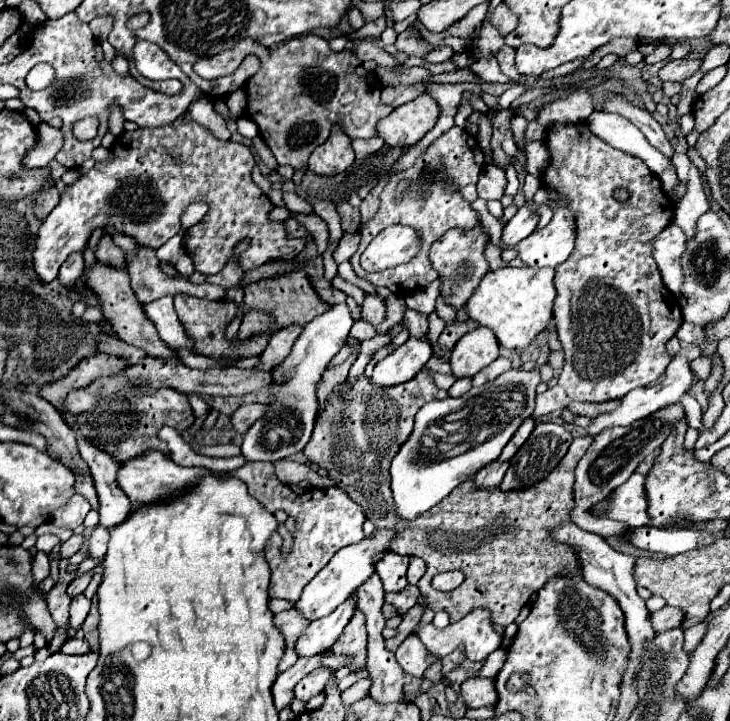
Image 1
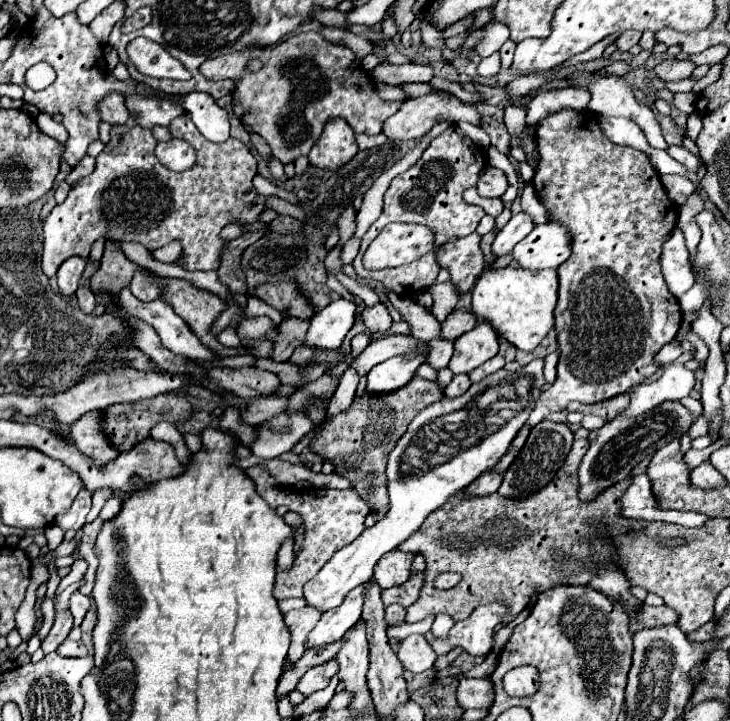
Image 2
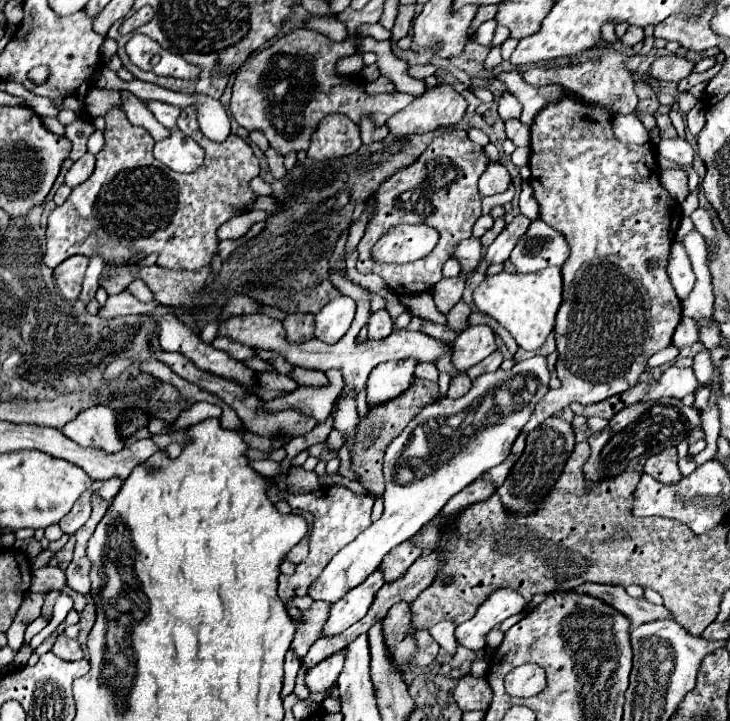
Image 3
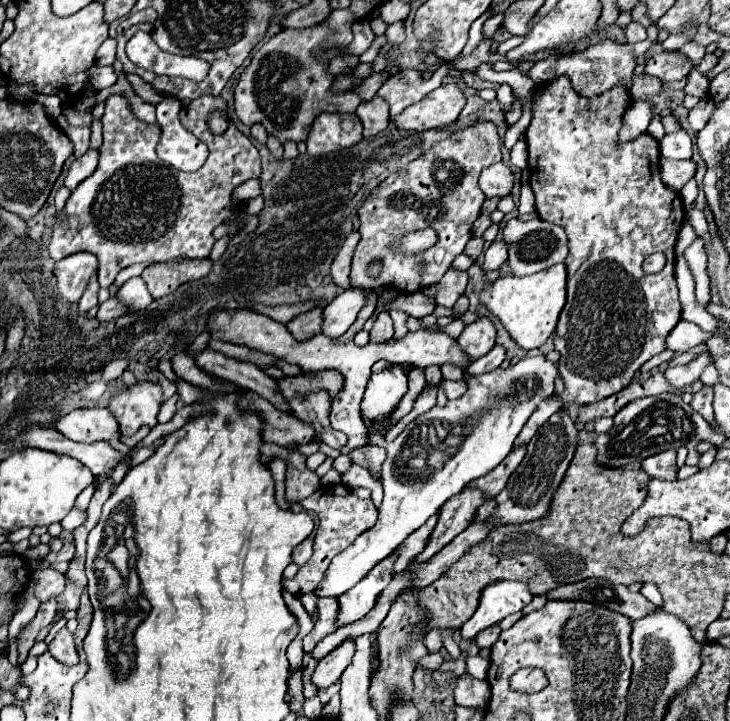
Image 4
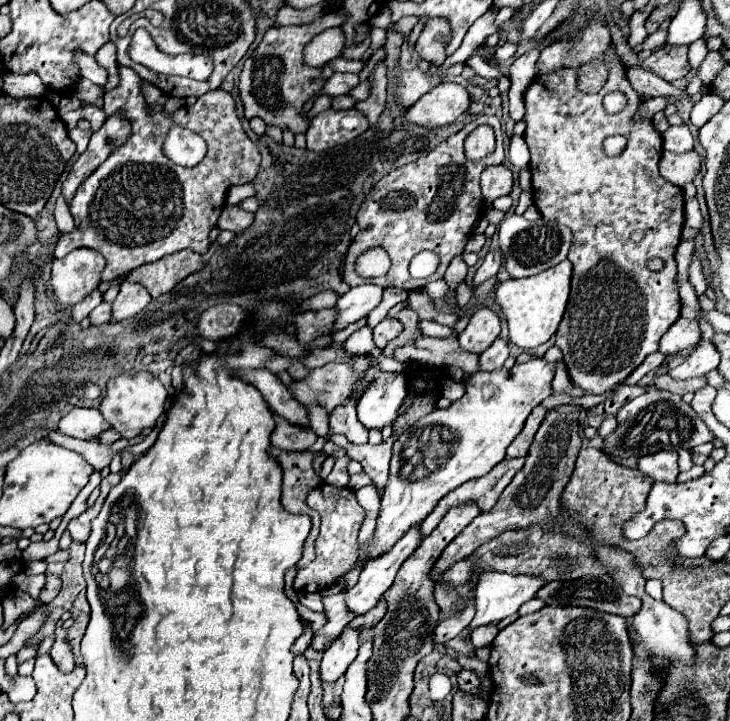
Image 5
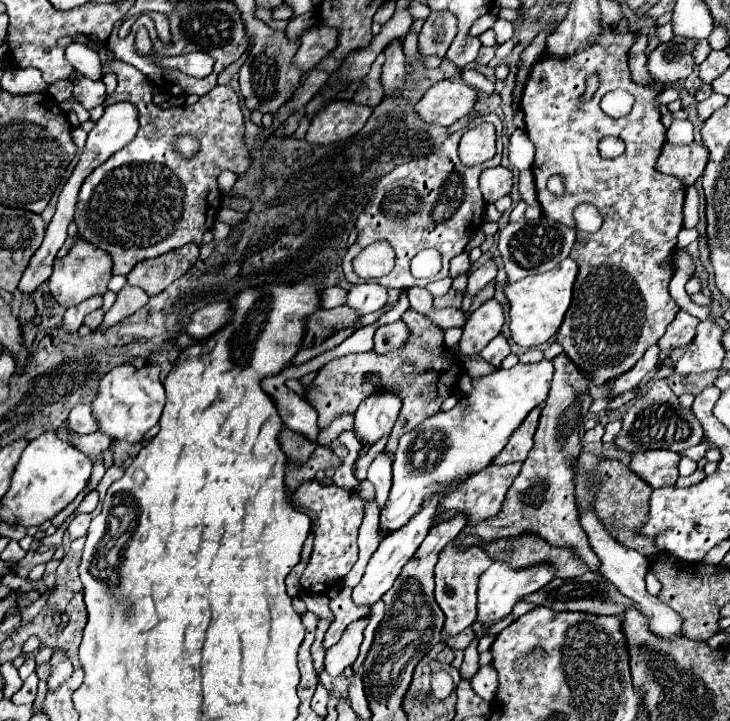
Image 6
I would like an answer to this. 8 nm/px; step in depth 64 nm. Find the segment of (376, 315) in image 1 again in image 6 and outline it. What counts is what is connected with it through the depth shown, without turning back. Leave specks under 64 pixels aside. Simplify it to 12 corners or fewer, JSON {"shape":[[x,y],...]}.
{"shape":[[402,320],[380,326],[374,352],[400,350],[410,338]]}

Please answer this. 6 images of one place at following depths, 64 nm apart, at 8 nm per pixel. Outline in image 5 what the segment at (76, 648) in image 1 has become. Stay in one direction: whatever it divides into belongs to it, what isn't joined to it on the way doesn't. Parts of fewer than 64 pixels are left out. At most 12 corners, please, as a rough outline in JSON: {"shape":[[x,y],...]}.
{"shape":[[56,628],[56,642],[50,650],[60,672],[74,670],[66,630]]}

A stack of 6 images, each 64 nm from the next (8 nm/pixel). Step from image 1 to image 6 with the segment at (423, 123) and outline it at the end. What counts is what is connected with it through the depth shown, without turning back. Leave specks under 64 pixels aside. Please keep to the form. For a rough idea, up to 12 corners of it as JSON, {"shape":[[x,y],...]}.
{"shape":[[440,80],[416,104],[422,120],[452,126],[474,112],[478,94]]}

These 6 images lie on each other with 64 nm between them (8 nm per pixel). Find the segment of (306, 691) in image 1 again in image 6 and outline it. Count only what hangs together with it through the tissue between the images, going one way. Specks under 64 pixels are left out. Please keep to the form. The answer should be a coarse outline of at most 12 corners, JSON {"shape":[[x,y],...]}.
{"shape":[[370,618],[354,620],[326,652],[324,668],[338,676],[358,658]]}

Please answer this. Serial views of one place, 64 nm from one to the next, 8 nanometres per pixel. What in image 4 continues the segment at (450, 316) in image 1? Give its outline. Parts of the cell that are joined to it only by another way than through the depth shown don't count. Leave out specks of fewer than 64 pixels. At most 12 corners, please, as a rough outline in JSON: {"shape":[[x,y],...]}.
{"shape":[[450,268],[438,282],[436,304],[452,308],[468,282],[466,270]]}

